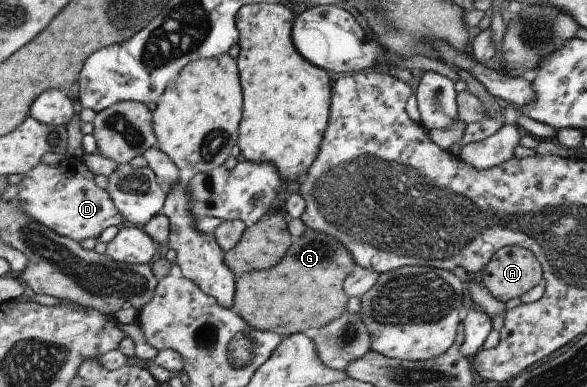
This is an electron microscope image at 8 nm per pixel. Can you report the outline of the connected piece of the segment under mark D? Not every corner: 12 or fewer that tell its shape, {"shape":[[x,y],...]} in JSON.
{"shape":[[81,158],[41,162],[16,205],[78,242],[125,216]]}

